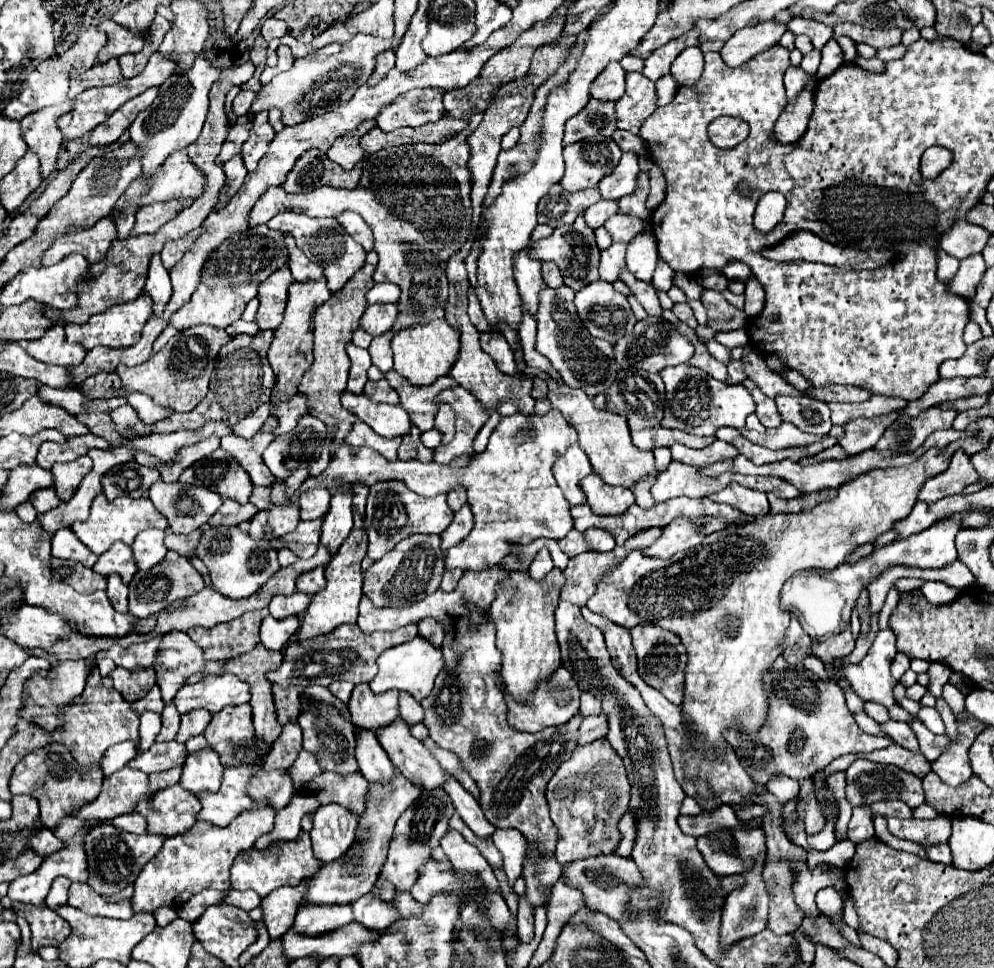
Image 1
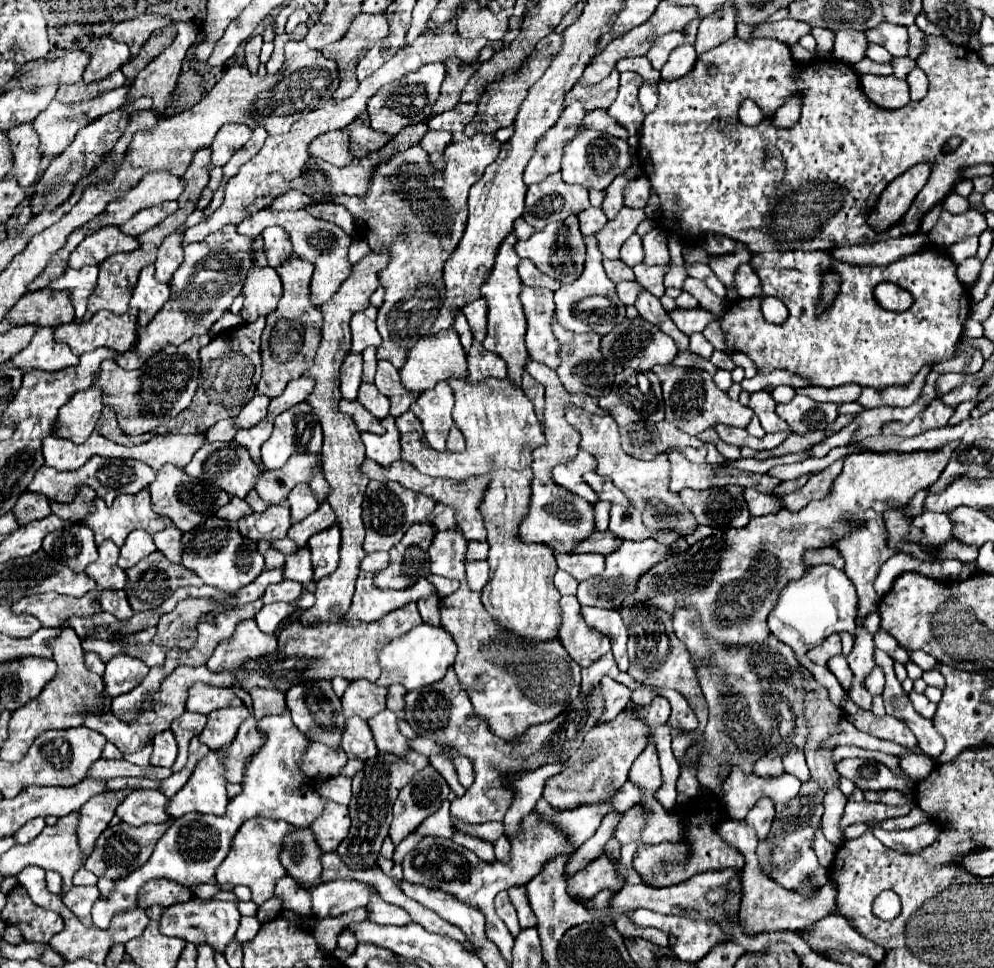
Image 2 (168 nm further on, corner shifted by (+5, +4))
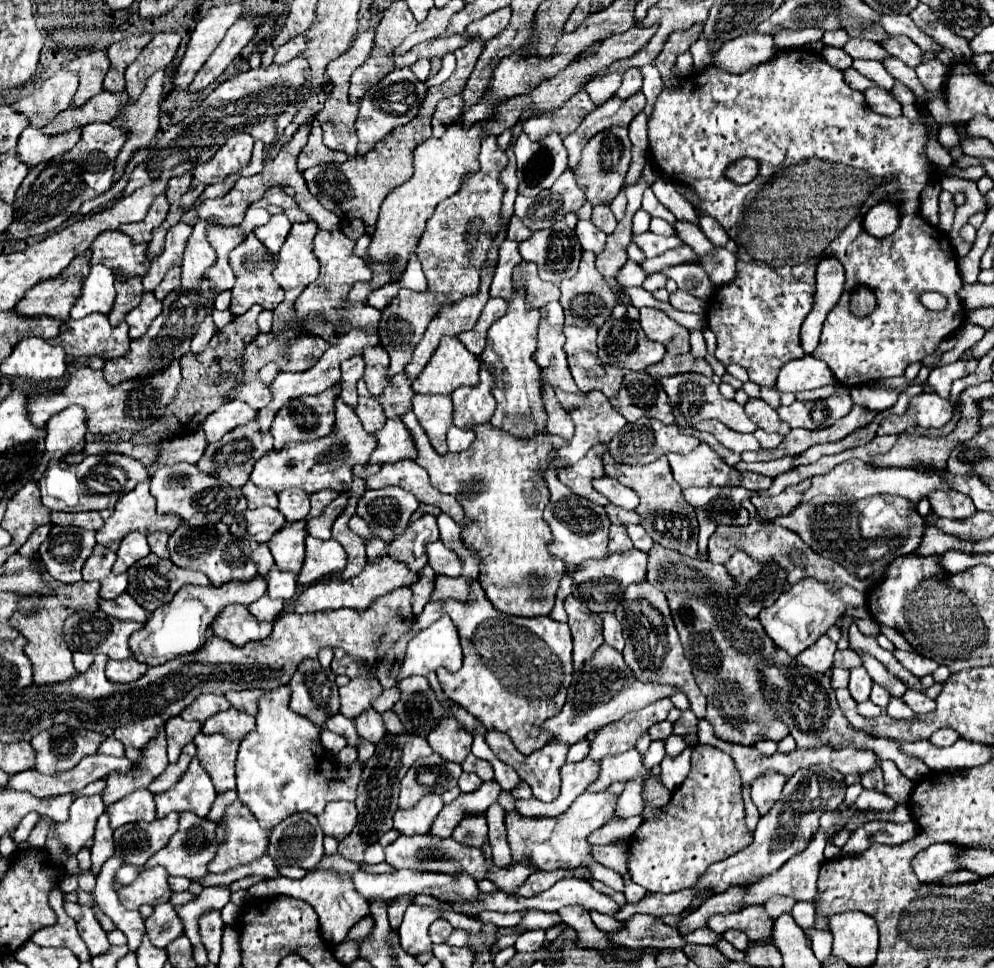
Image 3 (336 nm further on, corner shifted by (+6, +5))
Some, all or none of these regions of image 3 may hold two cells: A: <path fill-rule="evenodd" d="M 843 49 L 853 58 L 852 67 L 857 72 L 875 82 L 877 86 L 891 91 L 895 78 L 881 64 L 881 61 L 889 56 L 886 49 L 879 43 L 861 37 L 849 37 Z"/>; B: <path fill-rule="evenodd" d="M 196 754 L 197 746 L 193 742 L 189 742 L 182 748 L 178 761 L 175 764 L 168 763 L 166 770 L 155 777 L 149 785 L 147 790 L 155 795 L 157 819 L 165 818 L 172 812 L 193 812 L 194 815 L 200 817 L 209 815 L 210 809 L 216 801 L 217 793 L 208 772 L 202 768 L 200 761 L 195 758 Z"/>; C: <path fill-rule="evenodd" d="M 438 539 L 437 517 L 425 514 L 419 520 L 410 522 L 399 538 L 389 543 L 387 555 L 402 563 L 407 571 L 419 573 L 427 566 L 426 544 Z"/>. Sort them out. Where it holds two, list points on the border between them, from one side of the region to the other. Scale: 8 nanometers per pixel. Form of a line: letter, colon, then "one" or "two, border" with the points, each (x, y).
A: two, border (853, 59), (867, 59), (880, 61)
B: two, border (194, 756), (176, 783), (168, 789), (154, 794)
C: one

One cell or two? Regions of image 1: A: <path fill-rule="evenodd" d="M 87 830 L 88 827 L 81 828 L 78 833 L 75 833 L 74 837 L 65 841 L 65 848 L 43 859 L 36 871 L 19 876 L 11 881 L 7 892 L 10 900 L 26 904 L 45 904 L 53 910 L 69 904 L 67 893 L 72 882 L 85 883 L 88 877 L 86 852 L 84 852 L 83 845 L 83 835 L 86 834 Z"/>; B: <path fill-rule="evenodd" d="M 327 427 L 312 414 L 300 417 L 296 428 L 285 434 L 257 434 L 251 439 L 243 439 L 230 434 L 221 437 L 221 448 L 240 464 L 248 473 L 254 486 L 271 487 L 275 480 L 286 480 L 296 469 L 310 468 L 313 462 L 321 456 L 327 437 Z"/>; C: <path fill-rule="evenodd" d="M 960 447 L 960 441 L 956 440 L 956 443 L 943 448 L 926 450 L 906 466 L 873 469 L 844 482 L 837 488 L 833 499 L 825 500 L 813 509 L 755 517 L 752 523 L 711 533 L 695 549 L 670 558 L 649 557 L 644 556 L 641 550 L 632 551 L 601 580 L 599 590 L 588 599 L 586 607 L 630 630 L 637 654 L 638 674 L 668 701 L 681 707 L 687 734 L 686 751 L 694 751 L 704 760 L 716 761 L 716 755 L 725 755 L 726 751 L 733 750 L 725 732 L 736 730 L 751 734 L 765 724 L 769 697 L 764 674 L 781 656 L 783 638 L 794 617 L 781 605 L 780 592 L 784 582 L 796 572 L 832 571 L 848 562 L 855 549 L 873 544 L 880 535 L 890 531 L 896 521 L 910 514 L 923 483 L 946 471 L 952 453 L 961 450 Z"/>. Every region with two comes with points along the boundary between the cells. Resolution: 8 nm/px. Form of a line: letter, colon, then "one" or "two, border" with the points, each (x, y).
A: two, border (72, 881), (60, 875), (50, 885), (44, 899), (45, 903)
B: two, border (275, 436), (265, 447), (262, 454), (263, 463), (275, 479)
C: two, border (630, 630), (637, 624), (657, 624), (670, 630), (683, 644), (686, 667), (679, 705)

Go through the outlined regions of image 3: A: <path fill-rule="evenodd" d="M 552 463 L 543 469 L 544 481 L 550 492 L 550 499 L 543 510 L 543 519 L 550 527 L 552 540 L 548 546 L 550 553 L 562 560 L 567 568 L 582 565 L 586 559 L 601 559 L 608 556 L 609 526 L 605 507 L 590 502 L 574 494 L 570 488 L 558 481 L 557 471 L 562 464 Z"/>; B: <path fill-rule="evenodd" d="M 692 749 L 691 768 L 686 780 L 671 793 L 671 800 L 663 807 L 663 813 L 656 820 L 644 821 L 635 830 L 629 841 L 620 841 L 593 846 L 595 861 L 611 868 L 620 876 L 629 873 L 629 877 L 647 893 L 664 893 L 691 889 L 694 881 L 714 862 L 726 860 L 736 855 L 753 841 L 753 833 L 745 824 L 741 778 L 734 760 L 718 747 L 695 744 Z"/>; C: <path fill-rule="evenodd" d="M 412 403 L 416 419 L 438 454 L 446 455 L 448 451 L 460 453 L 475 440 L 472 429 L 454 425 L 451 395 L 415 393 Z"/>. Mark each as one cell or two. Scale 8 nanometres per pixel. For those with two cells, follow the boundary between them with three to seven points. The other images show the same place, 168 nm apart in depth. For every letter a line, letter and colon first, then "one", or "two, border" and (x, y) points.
A: one
B: two, border (628, 841), (628, 857), (628, 872)
C: two, border (452, 422), (446, 430), (445, 439), (448, 450)

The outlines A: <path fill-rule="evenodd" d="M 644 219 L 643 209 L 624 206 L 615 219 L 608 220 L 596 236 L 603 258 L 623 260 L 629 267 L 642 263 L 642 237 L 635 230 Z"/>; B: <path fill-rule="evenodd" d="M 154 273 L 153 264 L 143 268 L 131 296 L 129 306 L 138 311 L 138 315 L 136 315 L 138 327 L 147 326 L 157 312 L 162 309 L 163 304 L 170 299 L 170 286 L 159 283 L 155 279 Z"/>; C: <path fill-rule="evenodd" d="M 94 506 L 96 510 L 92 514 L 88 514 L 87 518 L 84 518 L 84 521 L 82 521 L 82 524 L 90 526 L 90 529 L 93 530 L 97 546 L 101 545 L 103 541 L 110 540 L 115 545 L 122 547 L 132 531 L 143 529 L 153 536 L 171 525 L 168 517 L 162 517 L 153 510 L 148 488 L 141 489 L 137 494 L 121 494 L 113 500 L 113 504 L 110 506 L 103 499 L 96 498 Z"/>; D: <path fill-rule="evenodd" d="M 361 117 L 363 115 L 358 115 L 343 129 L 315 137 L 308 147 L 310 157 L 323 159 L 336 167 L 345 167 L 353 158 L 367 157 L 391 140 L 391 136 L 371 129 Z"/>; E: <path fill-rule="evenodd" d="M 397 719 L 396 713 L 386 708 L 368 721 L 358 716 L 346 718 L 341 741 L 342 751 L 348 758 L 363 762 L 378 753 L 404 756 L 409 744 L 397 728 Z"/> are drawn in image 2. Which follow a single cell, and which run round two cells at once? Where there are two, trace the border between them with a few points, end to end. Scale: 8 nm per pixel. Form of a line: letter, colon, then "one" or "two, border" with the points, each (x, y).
A: two, border (634, 232), (621, 245), (619, 249), (620, 258)
B: one
C: one
D: two, border (343, 129), (347, 131), (347, 146), (354, 157)
E: two, border (366, 721), (372, 737), (378, 752)

